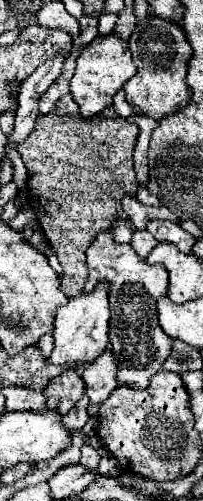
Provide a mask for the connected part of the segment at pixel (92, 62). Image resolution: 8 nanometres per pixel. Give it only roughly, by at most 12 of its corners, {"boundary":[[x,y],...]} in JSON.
{"boundary":[[95,37],[69,91],[79,117],[113,105],[137,73],[127,41]]}

